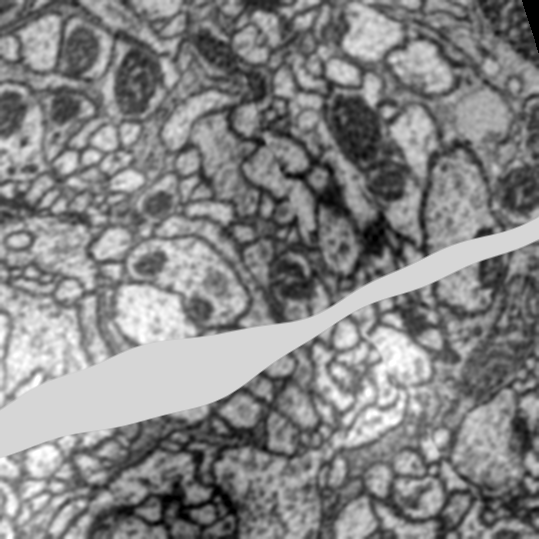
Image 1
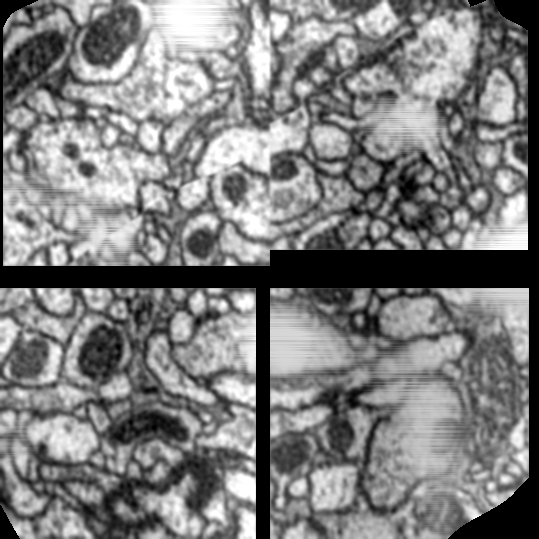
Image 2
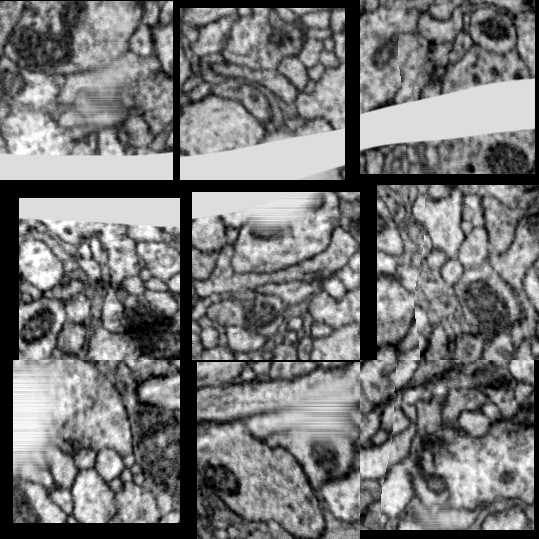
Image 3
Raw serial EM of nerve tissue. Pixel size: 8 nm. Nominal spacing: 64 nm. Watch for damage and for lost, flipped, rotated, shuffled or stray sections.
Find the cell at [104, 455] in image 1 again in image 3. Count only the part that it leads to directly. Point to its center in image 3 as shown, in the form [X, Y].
[212, 39]

